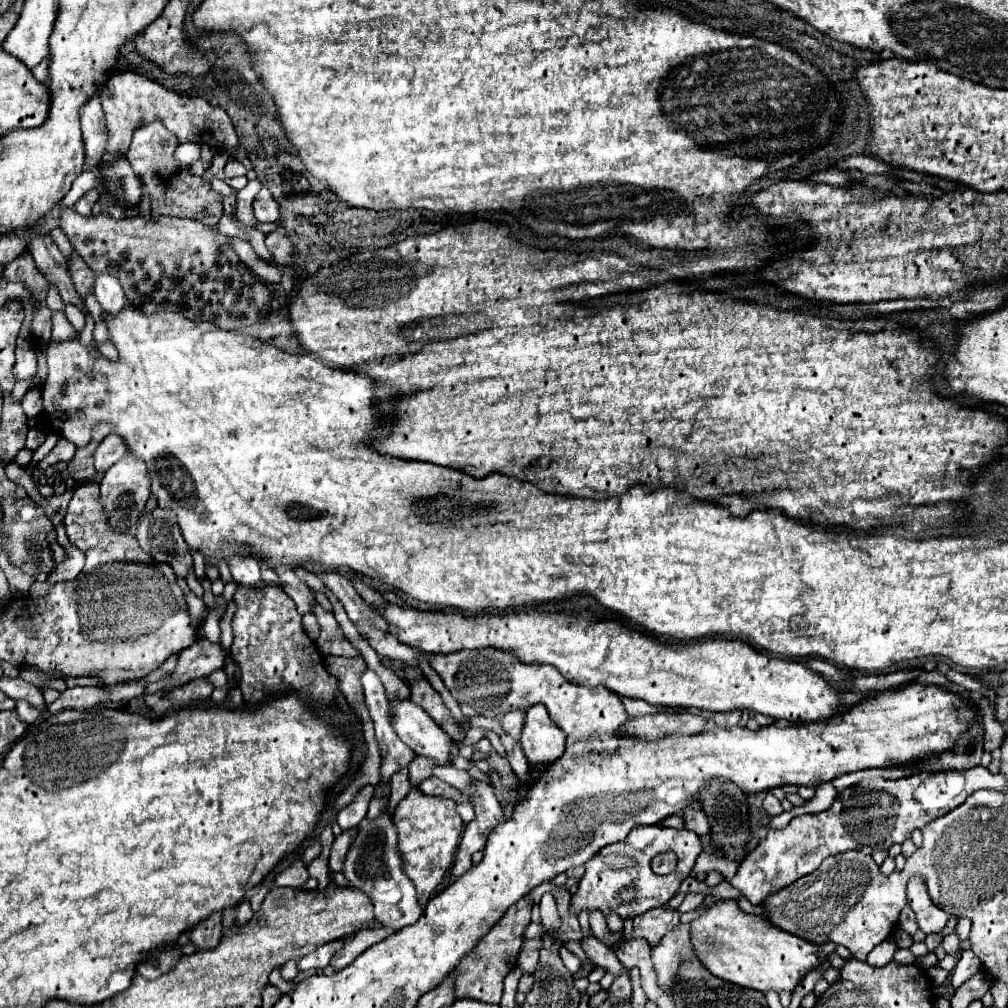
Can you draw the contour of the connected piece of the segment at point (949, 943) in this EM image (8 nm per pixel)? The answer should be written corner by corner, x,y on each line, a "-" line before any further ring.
952,930
950,934
946,934
946,936
944,936
942,948
946,950
946,954
952,954
952,952
956,952
956,950
960,948
960,938
958,938
958,934
956,934
954,930

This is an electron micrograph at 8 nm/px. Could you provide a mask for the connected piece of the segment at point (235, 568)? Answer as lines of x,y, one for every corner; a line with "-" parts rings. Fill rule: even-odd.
234,554
234,558
230,558
230,572
240,586
264,588
260,562
254,562
254,558
242,558
242,554

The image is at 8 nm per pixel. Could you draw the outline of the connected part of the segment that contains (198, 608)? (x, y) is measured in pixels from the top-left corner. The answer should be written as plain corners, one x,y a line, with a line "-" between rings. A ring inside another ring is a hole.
186,594
186,602
188,602
188,610
190,610
190,620
192,620
192,626
198,628
198,624
204,620
206,616
206,606
202,602
202,598
198,598
196,594

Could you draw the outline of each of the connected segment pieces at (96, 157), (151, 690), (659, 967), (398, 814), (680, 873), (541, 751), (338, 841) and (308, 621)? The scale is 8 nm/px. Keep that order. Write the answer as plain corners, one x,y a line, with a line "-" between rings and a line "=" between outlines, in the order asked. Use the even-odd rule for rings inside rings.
94,96
80,112
82,120
82,136
86,144
86,158
84,158
84,170
94,170
100,166
102,156
106,154
108,144
108,130
100,106
100,98
=
198,638
192,646
184,648
178,654
178,664
176,670
170,674
170,678
148,684
144,694
156,694
156,692
168,692
172,688
180,688
196,678
206,678
214,670
222,668
222,664
224,664
222,646
212,644
206,638
=
678,924
660,940
660,944
652,946
652,966
658,974
658,986
666,994
674,990
678,966
692,958
696,958
696,952
690,942
690,924
=
412,788
396,806
394,826
398,830
398,852
402,858
402,870
408,872
408,878
416,886
420,906
426,908
428,900
444,882
446,872
454,864
454,854
458,850
464,822
456,812
456,804
448,798
430,798
424,796
418,788
=
638,826
628,834
628,840
604,846
590,862
586,862
586,872
578,884
578,892
570,900
570,914
578,916
582,910
588,910
588,912
602,910
604,916
608,916
610,912
616,912
620,918
626,920
626,918
644,914
652,908
660,908
678,892
678,886
682,884
682,880
690,876
692,866
696,864
696,858
700,852
702,852
702,842
698,834
686,828
674,830
674,828
664,828
664,826
-
660,852
674,852
678,856
678,866
668,876
656,876
650,870
650,860
-
632,882
638,886
640,896
634,902
620,906
614,894
622,886
628,886
=
542,704
526,710
524,736
520,738
520,744
524,744
530,768
542,770
544,766
556,762
564,754
564,740
566,734
550,720
548,710
=
350,828
350,830
344,830
340,836
334,838
332,848
330,848
330,864
328,864
330,872
342,872
346,854
348,854
356,834
358,834
358,828
=
306,614
306,616
302,618
302,624
304,624
306,634
308,634
312,640
318,640
318,636
320,636
320,626
318,626
316,616
314,616
314,614

